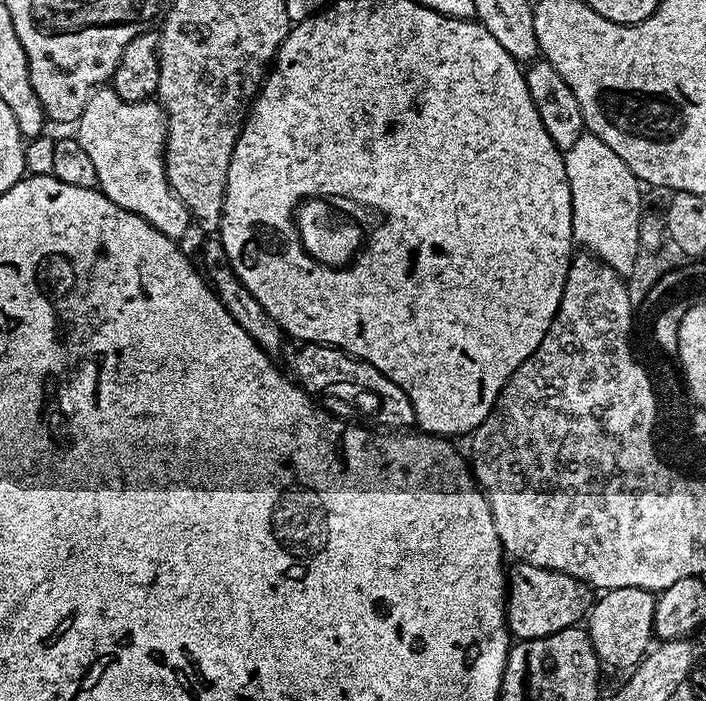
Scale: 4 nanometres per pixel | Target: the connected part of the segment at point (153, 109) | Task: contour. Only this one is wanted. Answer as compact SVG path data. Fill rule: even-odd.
M111 86L96 89L90 102L86 102L86 110L82 110L80 119L74 128L75 139L80 141L82 150L92 159L94 171L98 174L98 188L110 202L122 206L122 210L130 210L138 214L150 226L154 226L171 240L183 241L188 228L192 224L192 216L186 206L172 193L164 169L164 143L168 137L168 120L164 110L155 99L142 102L126 102L118 96Z

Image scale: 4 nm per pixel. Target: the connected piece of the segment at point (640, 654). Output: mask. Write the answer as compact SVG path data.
M622 586L601 591L593 599L586 617L586 631L601 665L631 670L648 655L654 644L652 615L656 596L638 586Z

